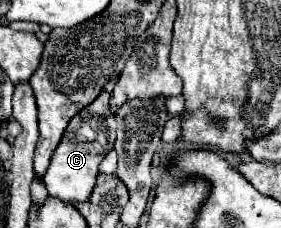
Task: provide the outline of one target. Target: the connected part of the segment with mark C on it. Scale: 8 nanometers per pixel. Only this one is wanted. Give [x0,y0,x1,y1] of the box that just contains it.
[44,91,116,203]

